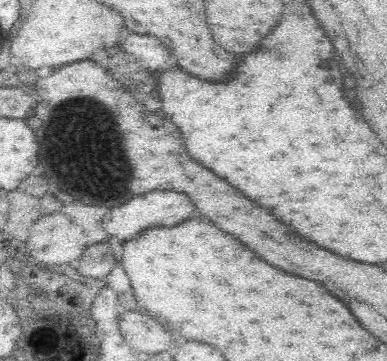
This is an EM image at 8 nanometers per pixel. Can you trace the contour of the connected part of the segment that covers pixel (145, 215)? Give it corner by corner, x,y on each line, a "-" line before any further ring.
150,191
146,195
136,195
126,205
112,209
101,226
109,237
116,237
120,241
126,241
130,237
136,237
142,229
148,229
148,225
178,225
184,219
188,219
194,211
194,203
184,195
176,191

